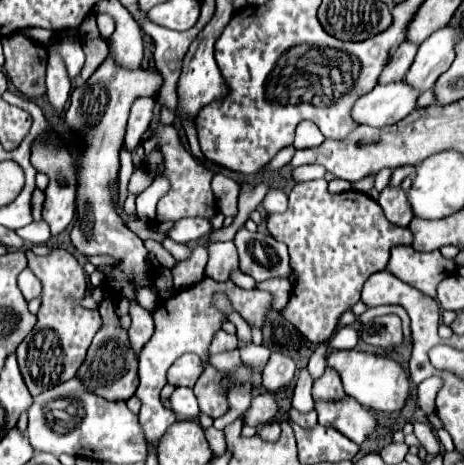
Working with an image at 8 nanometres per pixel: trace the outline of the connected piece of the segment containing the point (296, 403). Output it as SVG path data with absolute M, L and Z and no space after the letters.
M306 368L300 372L300 378L296 382L294 388L294 396L292 396L292 408L296 408L298 412L310 412L314 410L314 400L312 400L312 378L306 372Z

